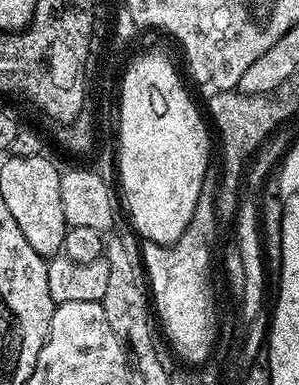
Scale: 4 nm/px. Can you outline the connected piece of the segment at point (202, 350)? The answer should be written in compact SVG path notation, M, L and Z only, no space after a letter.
M205 191L200 194L194 215L175 245L148 243L142 249L151 308L159 332L164 332L169 347L192 367L203 366L211 358L208 356L216 341L216 305L212 302L212 244L216 241L216 227L218 216L213 194Z

